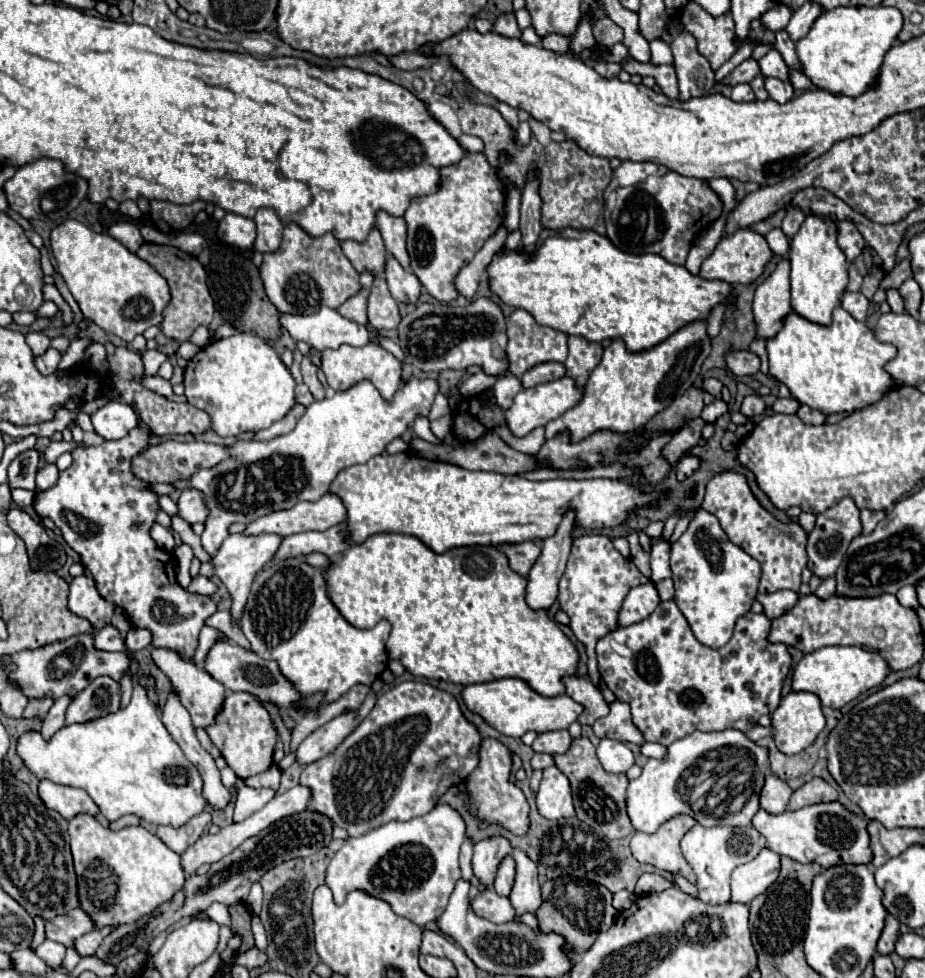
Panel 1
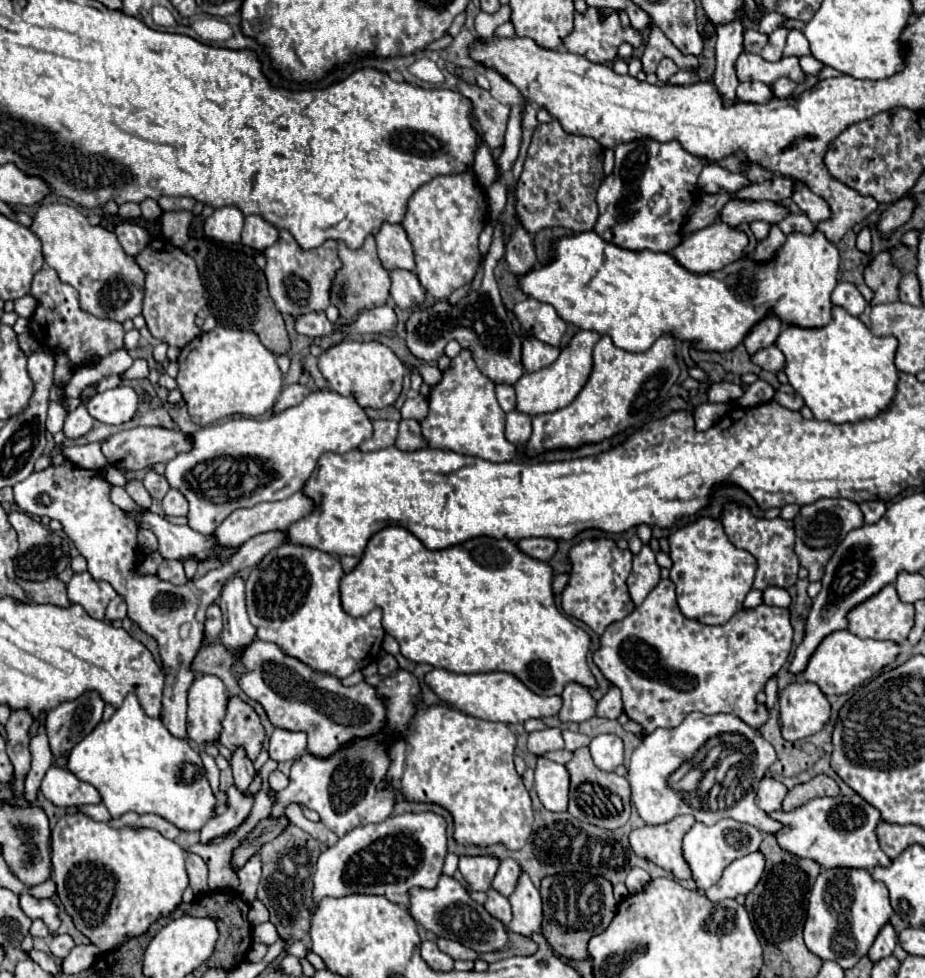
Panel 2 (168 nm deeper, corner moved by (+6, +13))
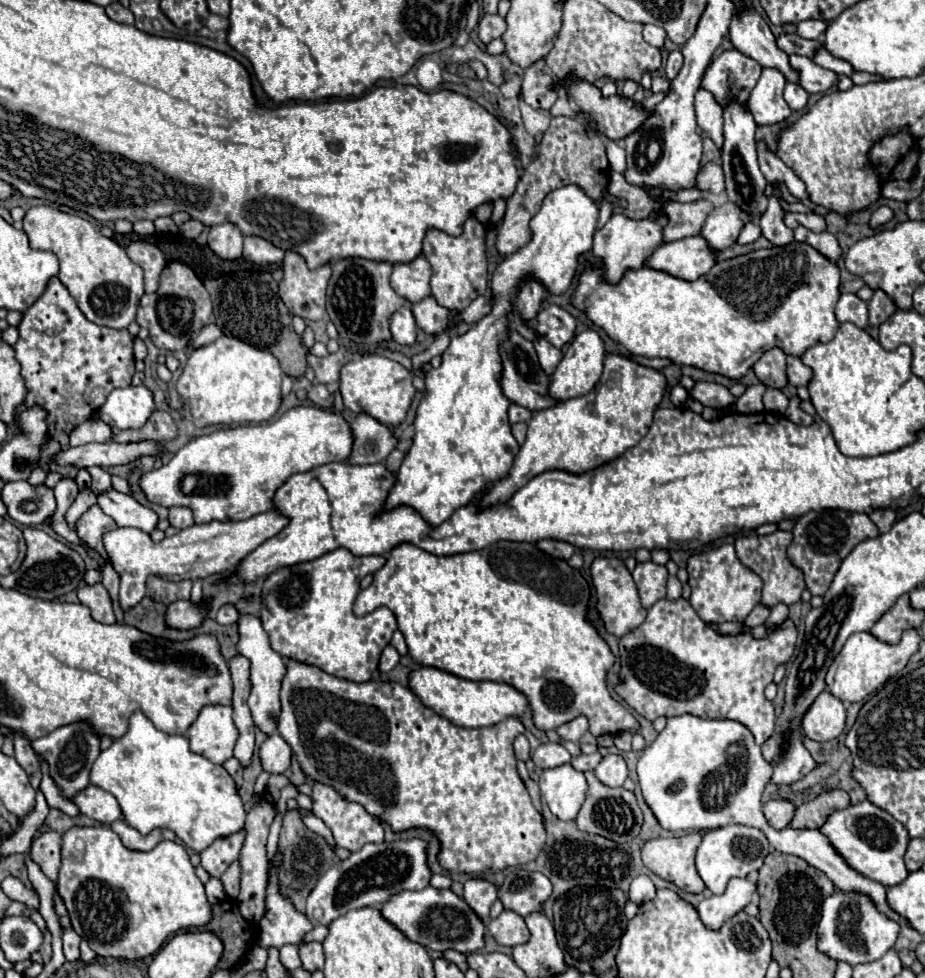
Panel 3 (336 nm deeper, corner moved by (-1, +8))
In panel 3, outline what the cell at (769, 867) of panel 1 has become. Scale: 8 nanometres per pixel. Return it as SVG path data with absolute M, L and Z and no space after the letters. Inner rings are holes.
M732 878L728 882L728 888L726 888L724 894L704 898L698 904L696 910L698 910L702 924L706 928L712 928L712 930L722 928L722 924L726 920L730 920L736 912L744 910L746 904L750 904L756 888L758 886L748 878Z

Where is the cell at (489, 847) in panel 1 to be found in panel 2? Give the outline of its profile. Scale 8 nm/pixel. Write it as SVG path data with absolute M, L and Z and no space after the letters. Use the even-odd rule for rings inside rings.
M465 855L459 859L459 871L473 891L487 891L497 873L497 867L499 859L495 855Z

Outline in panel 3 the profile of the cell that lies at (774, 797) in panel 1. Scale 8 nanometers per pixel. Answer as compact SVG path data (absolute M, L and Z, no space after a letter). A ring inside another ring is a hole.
M770 800L764 804L762 808L764 818L768 820L768 824L776 830L784 830L790 826L792 816L794 816L794 806L788 800Z

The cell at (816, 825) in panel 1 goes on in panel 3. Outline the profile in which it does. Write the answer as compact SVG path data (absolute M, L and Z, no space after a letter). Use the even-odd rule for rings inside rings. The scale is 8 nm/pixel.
M862 802L856 806L848 806L846 810L834 812L826 824L820 828L822 834L828 836L832 846L838 850L844 860L858 870L862 876L884 884L886 888L892 884L900 884L904 876L908 876L908 870L904 866L904 852L908 848L908 830L892 818L886 810L874 806L872 802Z

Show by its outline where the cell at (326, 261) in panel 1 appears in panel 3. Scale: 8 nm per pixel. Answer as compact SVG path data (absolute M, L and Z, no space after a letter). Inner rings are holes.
M286 252L284 280L280 284L280 298L292 314L302 316L304 320L320 320L326 314L326 286L330 280L330 264L324 264L316 270L308 270L304 258L294 252Z

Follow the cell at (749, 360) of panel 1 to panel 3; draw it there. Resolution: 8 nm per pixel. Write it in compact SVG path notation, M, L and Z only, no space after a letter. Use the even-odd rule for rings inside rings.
M788 356L788 382L794 386L808 386L808 382L812 380L812 370L794 356Z

